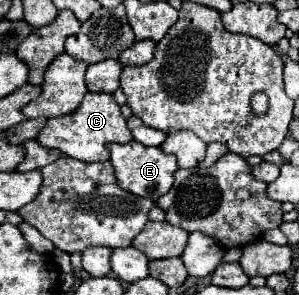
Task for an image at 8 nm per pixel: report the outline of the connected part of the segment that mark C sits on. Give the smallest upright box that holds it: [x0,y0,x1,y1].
[38,92,132,162]

